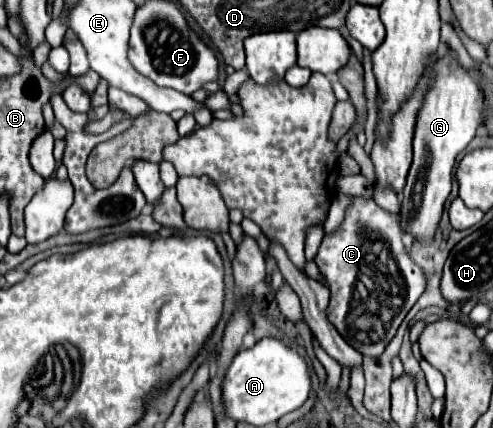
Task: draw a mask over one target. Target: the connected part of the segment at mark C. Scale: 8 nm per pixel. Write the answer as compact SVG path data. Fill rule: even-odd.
M355 197L353 205L345 211L345 221L339 231L331 237L323 237L315 263L331 289L327 319L331 319L351 347L371 357L383 353L427 287L425 271L413 261L411 251L405 247L405 231L399 219L383 211L375 201L361 197Z

